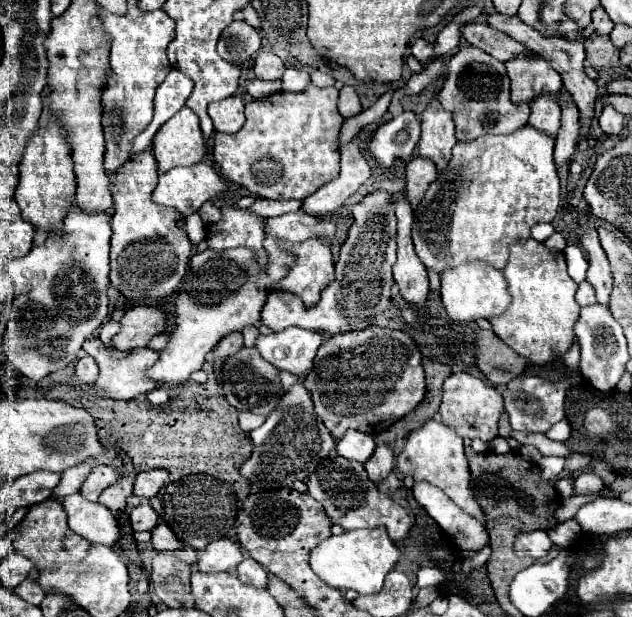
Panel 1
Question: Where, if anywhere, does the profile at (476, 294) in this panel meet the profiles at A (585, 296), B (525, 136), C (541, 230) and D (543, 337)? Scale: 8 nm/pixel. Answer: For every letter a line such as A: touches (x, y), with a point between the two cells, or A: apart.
A: apart
B: touches (472, 260)
C: apart
D: touches (507, 292)

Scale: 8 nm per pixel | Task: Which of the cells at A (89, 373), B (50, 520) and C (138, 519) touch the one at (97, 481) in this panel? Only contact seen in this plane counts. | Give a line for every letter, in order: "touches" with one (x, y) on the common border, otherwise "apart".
A: apart
B: apart
C: apart

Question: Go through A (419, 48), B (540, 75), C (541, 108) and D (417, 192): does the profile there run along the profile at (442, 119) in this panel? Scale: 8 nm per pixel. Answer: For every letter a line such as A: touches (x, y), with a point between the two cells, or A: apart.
A: apart
B: apart
C: apart
D: touches (427, 159)

